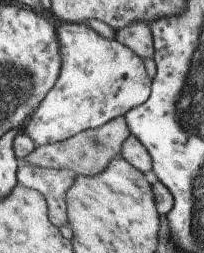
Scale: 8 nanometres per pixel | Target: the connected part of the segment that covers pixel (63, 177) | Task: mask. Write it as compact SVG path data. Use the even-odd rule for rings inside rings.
M18 160L18 183L40 191L48 203L48 216L55 227L68 223L66 193L75 183L76 173L68 169L58 170L31 165Z

